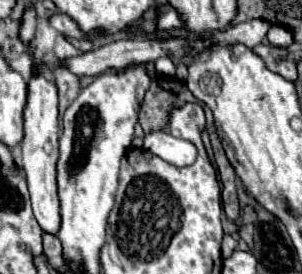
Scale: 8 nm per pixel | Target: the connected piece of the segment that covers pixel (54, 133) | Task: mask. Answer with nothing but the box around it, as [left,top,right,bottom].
[21,72,61,234]

